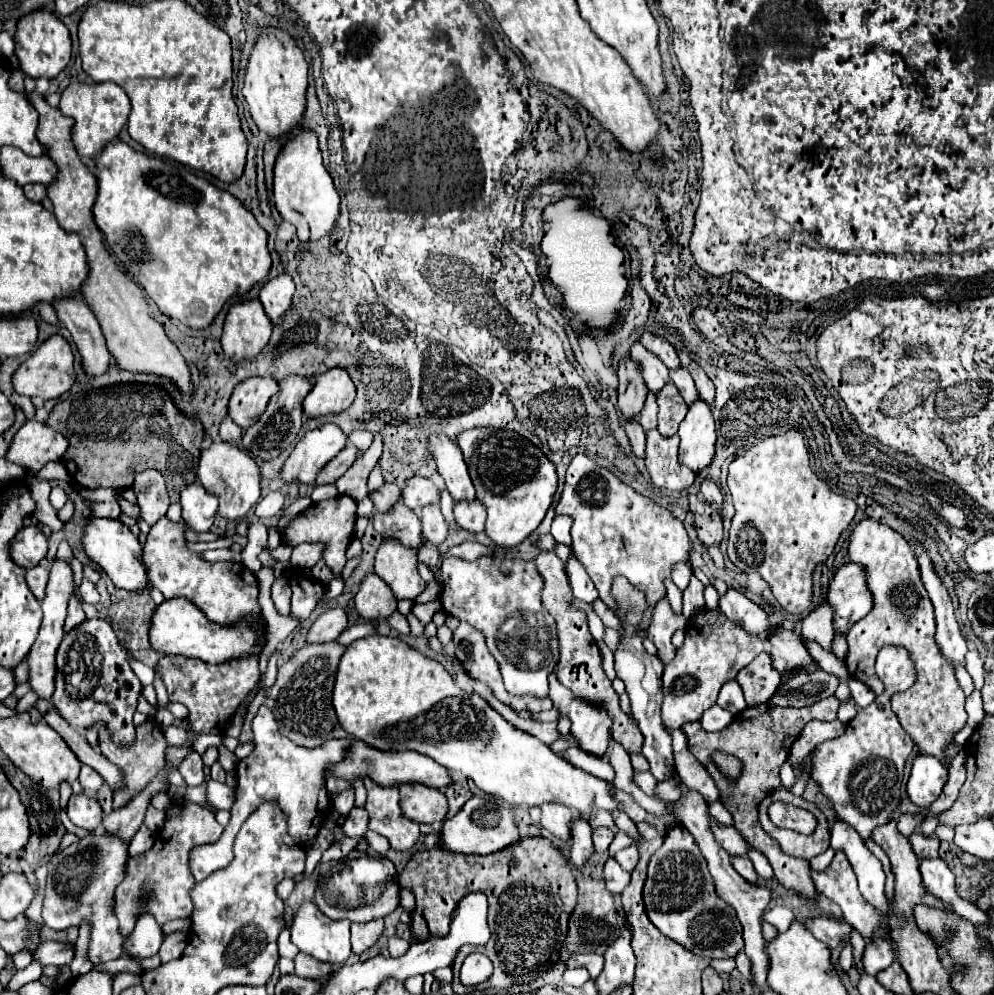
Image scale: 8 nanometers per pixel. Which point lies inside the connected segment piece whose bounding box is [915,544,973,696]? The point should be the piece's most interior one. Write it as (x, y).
(948, 636)

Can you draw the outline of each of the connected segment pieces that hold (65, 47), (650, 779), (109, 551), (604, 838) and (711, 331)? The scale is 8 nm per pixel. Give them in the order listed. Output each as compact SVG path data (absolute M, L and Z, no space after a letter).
M39 10L31 12L29 16L23 16L17 24L17 32L13 36L15 40L15 54L19 58L21 70L31 78L55 78L71 58L71 38L65 24L51 12Z
M635 772L635 782L637 782L637 786L639 786L645 794L651 797L656 797L655 787L657 780L650 772L645 772L645 774L637 774L637 772Z
M91 516L83 530L81 542L83 542L85 554L101 566L101 570L113 580L117 588L137 592L149 584L143 562L141 562L141 544L121 520L107 520L107 518Z
M595 828L593 830L593 842L595 842L595 850L597 852L607 852L609 844L613 842L613 832L607 828Z
M695 308L693 320L695 320L697 328L699 328L713 344L717 344L719 348L723 348L723 350L727 350L729 354L737 356L737 354L735 354L737 350L727 342L727 332L721 328L721 324L717 322L717 318L715 318L715 314L713 314L711 310L707 310L707 308Z

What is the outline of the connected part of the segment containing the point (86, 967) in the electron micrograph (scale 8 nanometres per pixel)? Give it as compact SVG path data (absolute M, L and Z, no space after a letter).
M84 921L79 927L78 939L75 944L75 957L70 964L73 977L81 976L89 972L93 966L87 957L90 941L90 924Z

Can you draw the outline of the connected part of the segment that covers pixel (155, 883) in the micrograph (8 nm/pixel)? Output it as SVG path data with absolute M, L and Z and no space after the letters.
M183 802L173 804L165 810L165 824L153 848L137 858L127 860L125 878L119 888L115 888L115 916L119 920L119 930L123 932L123 938L131 934L135 920L143 916L143 912L151 912L151 916L155 916L159 924L191 916L193 902L189 890L195 884L195 878L187 864L189 850L193 846L216 842L221 832L223 826L215 820L215 814L199 804Z

